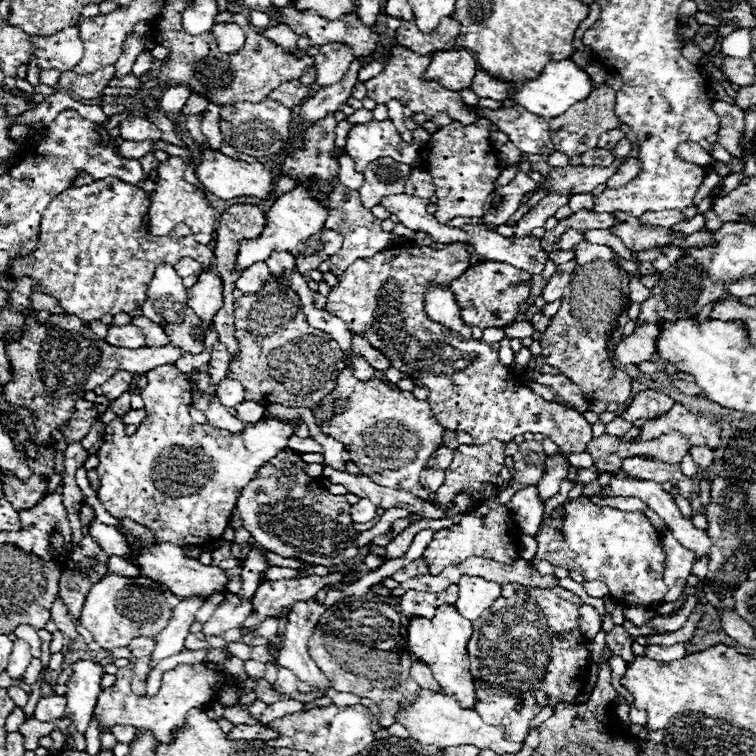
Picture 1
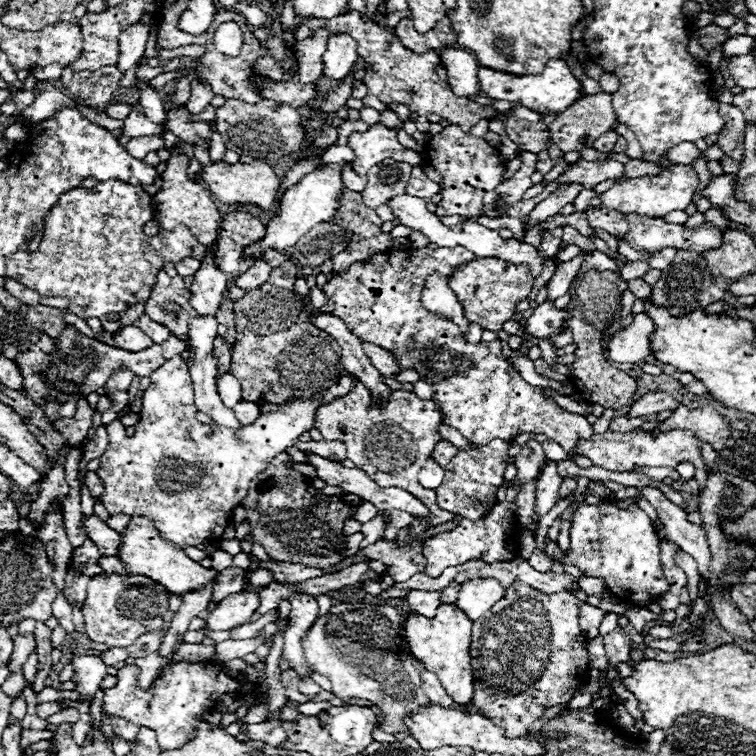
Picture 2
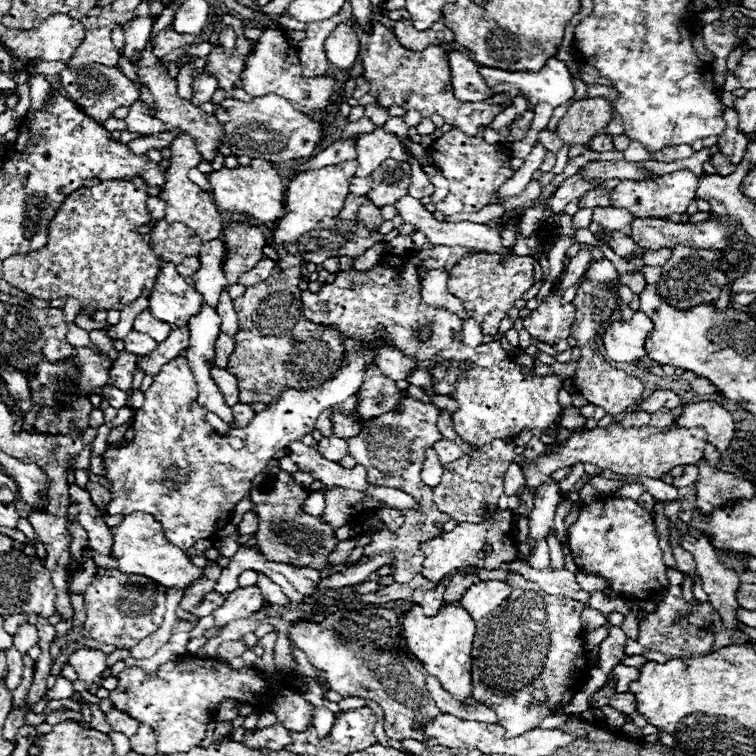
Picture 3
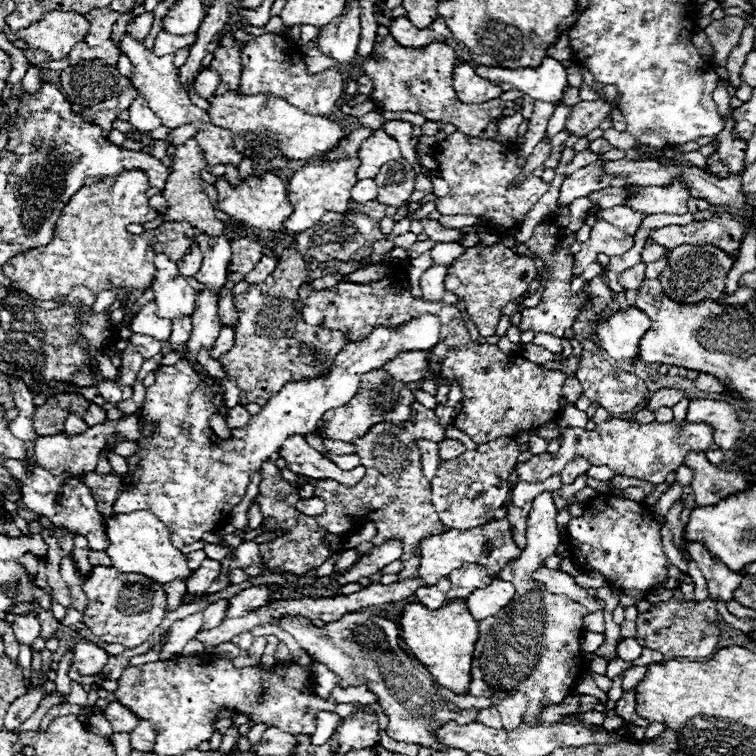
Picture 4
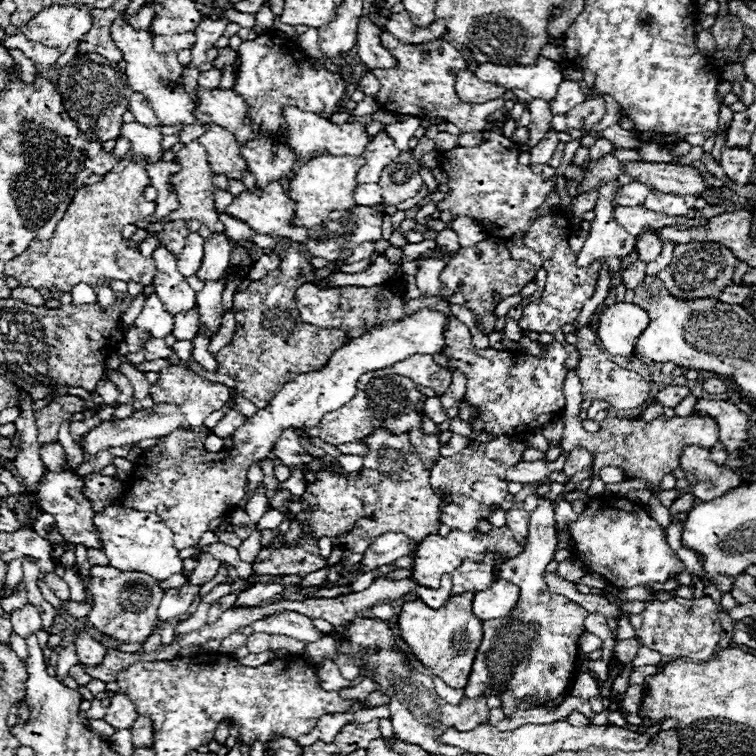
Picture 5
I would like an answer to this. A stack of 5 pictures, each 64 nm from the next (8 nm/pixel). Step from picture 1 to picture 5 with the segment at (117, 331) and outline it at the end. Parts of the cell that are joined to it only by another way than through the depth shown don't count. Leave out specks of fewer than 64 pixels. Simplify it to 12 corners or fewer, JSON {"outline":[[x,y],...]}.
{"outline":[[150,338],[144,344],[146,360],[170,358],[172,348],[164,340]]}

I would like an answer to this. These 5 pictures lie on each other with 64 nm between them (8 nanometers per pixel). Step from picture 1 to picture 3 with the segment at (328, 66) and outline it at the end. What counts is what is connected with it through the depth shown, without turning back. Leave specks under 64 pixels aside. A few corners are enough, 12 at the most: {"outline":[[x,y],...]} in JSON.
{"outline":[[350,20],[324,42],[330,68],[350,70],[358,58],[358,38]]}

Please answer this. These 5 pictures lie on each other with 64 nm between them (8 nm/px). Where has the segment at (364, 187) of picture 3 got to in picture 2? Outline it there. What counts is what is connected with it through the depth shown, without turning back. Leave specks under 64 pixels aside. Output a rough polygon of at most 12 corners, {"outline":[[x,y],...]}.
{"outline":[[348,162],[342,166],[342,180],[348,190],[362,192],[366,176],[356,174]]}

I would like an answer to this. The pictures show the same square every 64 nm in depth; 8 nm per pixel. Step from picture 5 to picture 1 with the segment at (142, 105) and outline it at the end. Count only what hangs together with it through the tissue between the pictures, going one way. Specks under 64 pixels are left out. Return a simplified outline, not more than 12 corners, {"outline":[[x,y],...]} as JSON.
{"outline":[[142,114],[120,122],[120,138],[160,140],[160,130]]}

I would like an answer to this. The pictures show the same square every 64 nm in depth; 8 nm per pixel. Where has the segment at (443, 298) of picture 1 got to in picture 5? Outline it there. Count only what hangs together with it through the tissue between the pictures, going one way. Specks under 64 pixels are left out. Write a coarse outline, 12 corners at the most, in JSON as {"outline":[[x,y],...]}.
{"outline":[[432,256],[418,268],[416,284],[424,294],[450,300],[440,282],[444,258]]}

